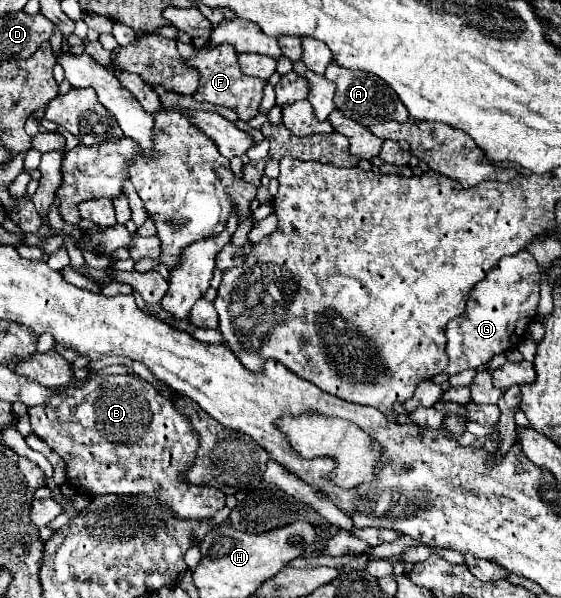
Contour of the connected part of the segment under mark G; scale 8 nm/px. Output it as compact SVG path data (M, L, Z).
M522 250L514 256L504 256L498 264L486 274L484 282L474 286L474 292L468 302L468 312L452 322L446 328L446 354L450 358L446 374L454 376L468 368L478 368L486 364L492 356L502 354L518 344L526 324L536 316L540 300L540 266L528 250Z

